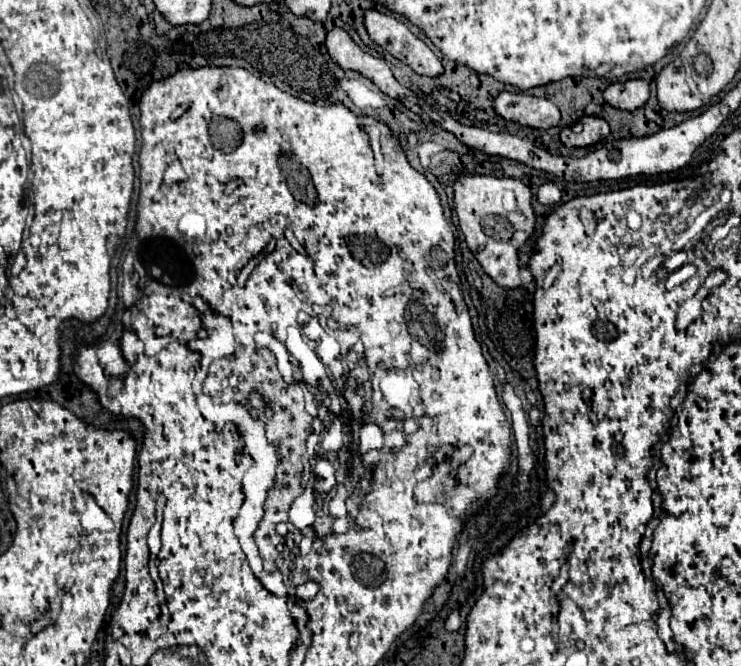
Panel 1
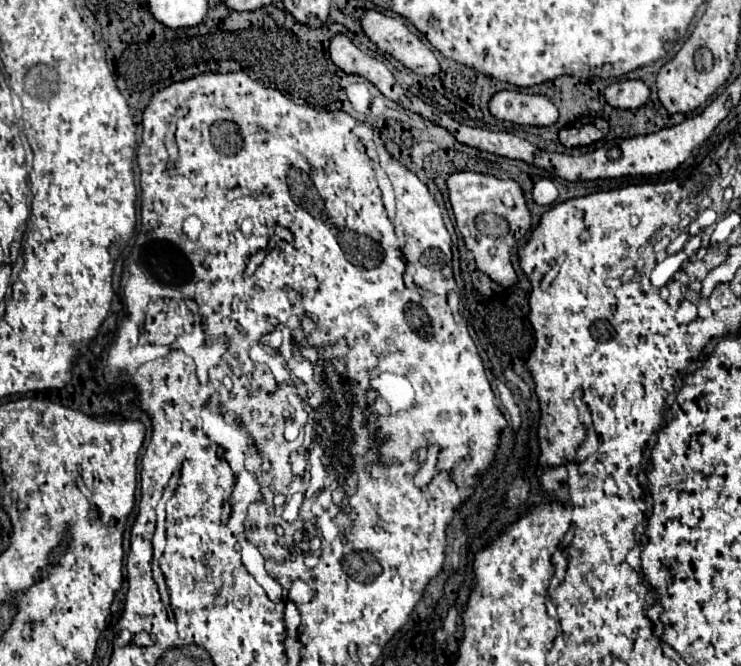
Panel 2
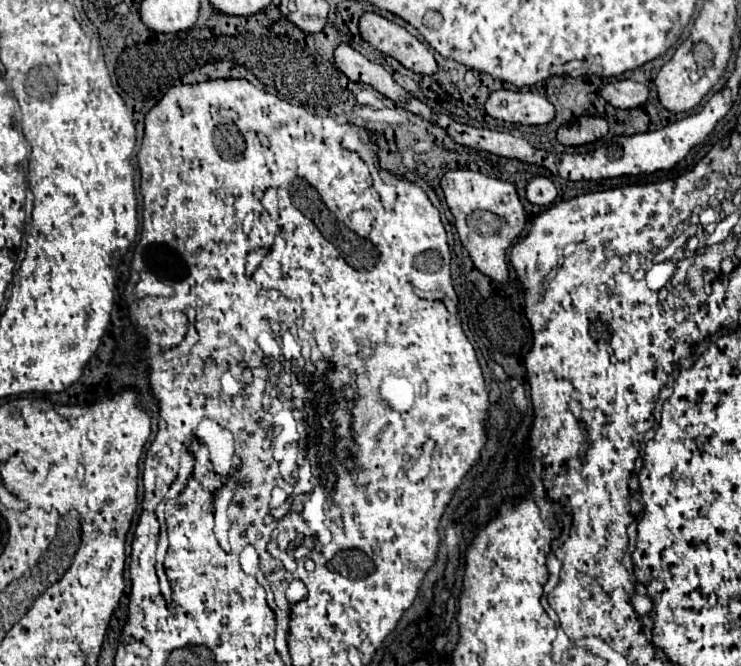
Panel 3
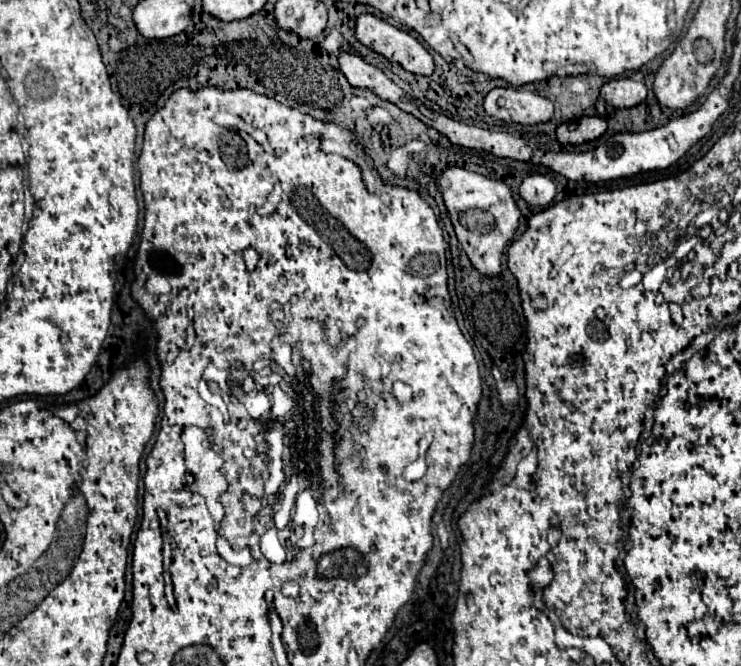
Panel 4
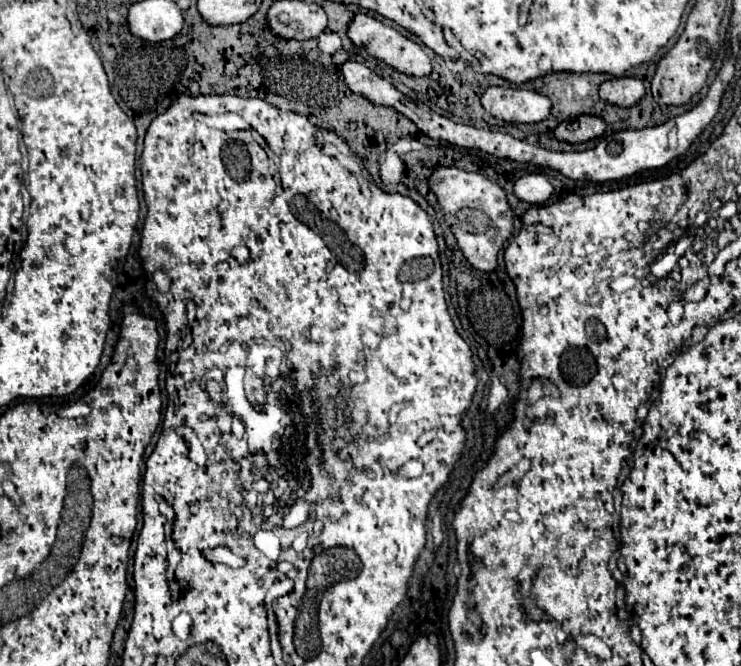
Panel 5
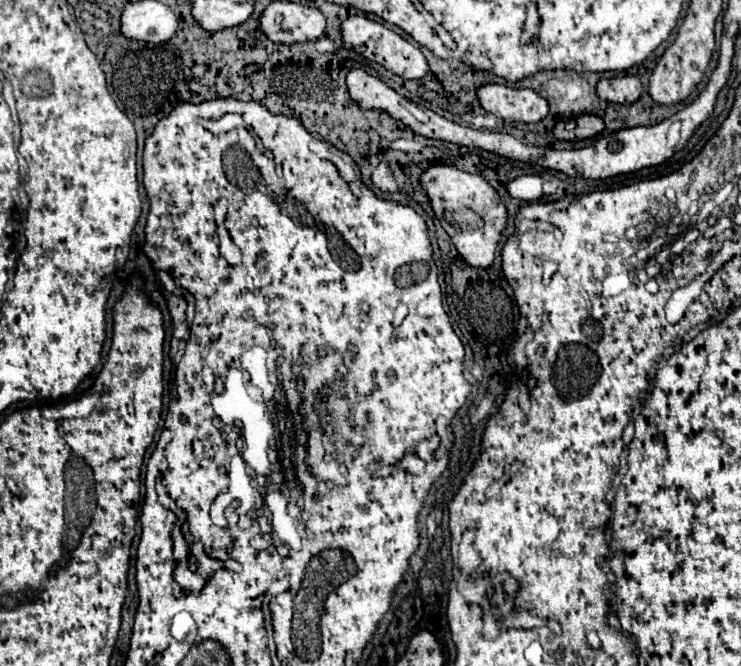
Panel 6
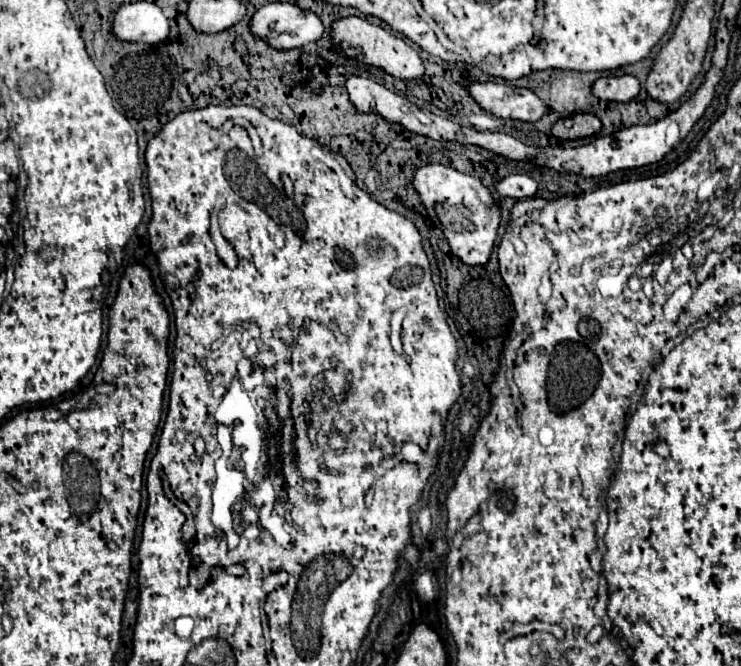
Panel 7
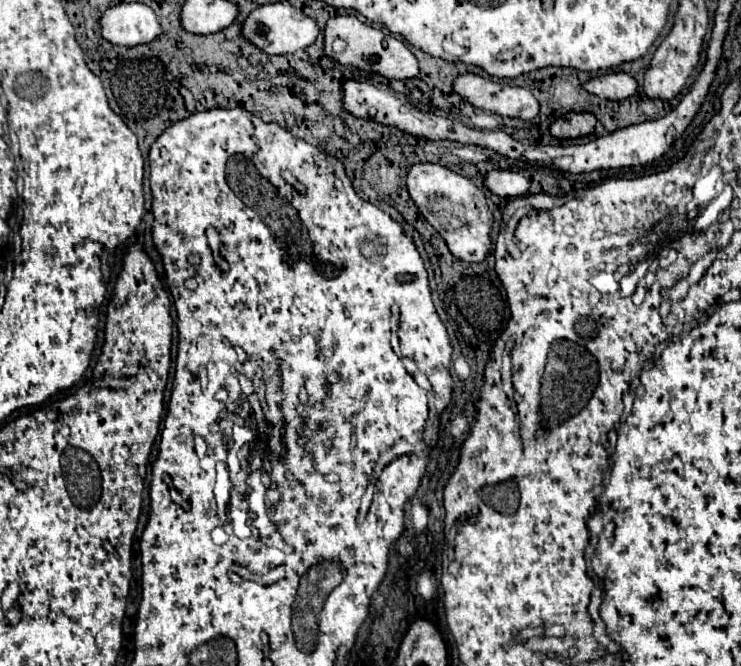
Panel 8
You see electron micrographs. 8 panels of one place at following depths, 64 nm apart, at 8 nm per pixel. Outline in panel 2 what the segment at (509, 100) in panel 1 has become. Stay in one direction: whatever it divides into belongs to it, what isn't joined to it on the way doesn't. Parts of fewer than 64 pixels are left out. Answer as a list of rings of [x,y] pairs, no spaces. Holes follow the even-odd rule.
[[[514,90],[496,92],[488,104],[488,110],[498,120],[508,120],[522,126],[552,126],[558,120],[558,110],[546,96]]]

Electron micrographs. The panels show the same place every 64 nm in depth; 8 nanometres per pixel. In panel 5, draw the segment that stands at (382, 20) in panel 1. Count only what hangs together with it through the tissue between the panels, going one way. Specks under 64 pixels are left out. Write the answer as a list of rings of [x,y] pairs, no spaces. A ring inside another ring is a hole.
[[[356,14],[348,26],[348,38],[358,46],[358,48],[364,48],[370,56],[386,62],[388,66],[392,66],[394,70],[402,72],[402,74],[408,74],[408,76],[428,76],[432,72],[432,66],[430,66],[430,58],[428,54],[416,44],[412,42],[410,38],[402,36],[396,28],[368,16],[368,14]]]

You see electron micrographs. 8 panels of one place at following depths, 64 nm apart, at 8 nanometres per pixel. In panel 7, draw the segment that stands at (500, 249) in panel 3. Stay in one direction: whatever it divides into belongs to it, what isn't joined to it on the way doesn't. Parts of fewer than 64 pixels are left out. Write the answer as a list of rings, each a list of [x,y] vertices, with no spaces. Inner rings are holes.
[[[428,164],[428,166],[418,168],[418,170],[414,172],[412,186],[414,186],[414,190],[418,192],[418,196],[420,196],[420,200],[422,200],[422,206],[426,208],[428,218],[432,220],[432,224],[434,224],[434,220],[436,220],[438,228],[444,232],[444,236],[446,236],[446,240],[448,240],[448,244],[450,244],[450,248],[452,248],[452,254],[456,254],[456,256],[458,256],[464,264],[470,264],[470,266],[476,266],[476,264],[486,264],[486,262],[488,262],[488,256],[490,256],[490,252],[492,252],[492,248],[494,248],[494,242],[496,242],[496,230],[498,230],[498,224],[500,224],[500,212],[492,210],[492,194],[490,194],[490,190],[488,190],[488,188],[484,188],[484,186],[482,186],[482,182],[480,182],[478,178],[468,176],[468,174],[462,174],[462,172],[458,172],[458,170],[450,168],[450,166],[442,166],[442,164]]]

